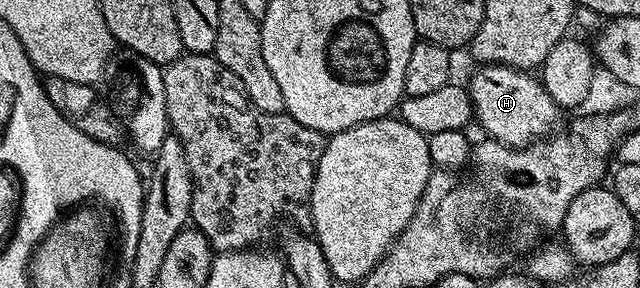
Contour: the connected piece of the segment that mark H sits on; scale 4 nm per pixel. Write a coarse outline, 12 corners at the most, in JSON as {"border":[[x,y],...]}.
{"border":[[480,65],[466,90],[497,144],[523,149],[561,126],[535,74]]}

